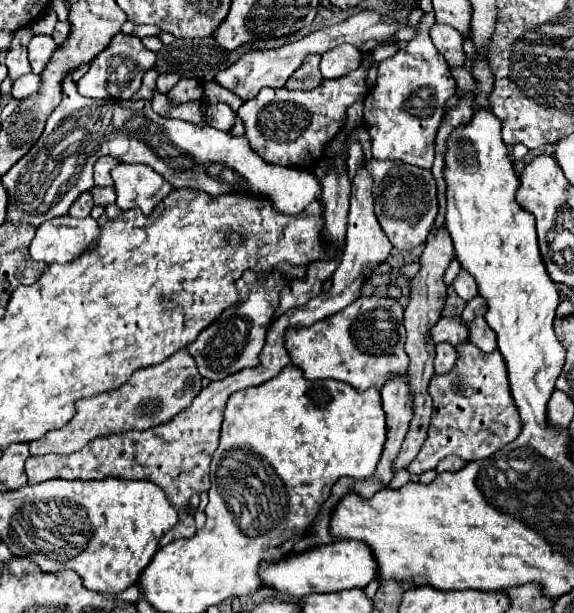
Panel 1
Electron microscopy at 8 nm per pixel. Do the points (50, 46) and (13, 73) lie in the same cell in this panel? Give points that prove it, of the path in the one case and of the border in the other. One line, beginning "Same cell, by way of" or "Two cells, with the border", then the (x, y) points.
Two cells, with the border (32, 72), (32, 68), (27, 56), (27, 46), (30, 42), (30, 39), (32, 39), (33, 34)

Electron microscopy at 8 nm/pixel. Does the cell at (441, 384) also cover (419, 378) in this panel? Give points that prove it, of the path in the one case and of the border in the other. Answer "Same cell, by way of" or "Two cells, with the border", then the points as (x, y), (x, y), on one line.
Two cells, with the border (414, 459), (427, 439), (427, 428), (430, 426), (433, 409), (431, 395), (430, 392), (427, 392), (427, 388), (430, 386), (430, 381), (435, 374)

